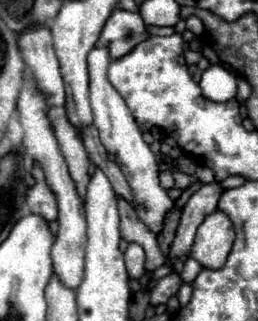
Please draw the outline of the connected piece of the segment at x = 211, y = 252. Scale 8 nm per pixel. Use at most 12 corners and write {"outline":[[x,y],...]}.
{"outline":[[226,213],[206,215],[192,257],[220,269],[232,249],[234,227]]}

